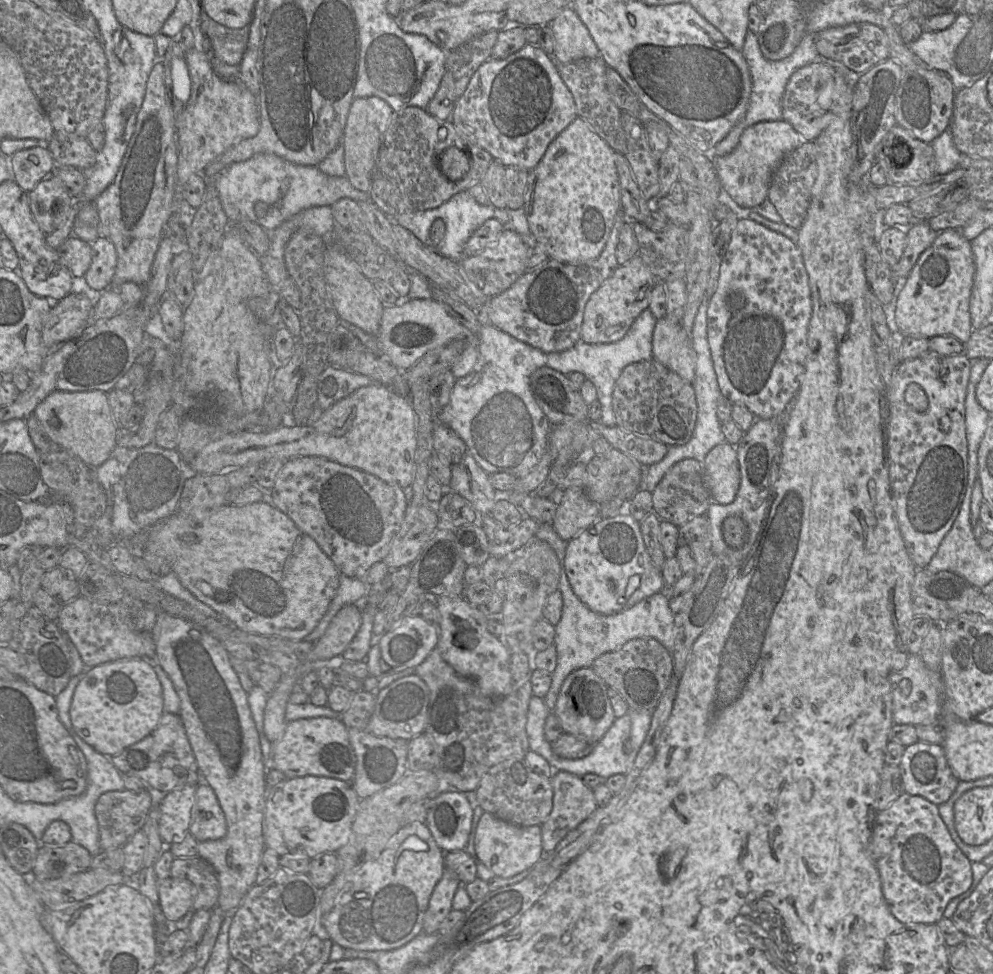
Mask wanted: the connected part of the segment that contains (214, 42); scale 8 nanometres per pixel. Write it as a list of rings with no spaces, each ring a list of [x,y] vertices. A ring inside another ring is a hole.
[[[204,11],[201,25],[204,36],[211,42],[212,54],[229,65],[239,65],[247,46],[249,26],[229,28],[213,20]]]

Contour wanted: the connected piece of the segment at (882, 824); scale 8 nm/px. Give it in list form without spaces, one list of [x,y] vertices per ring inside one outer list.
[[[903,792],[886,809],[877,811],[870,847],[887,907],[904,924],[936,924],[944,917],[948,903],[966,892],[972,884],[972,862],[952,839],[939,814],[938,805],[922,796]]]

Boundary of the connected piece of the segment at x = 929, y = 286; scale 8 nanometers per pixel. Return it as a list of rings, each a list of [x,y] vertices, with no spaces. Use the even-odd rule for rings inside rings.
[[[947,229],[937,234],[934,243],[919,257],[898,297],[887,307],[904,337],[954,336],[963,344],[970,339],[973,328],[969,304],[975,262],[971,241],[960,230]]]

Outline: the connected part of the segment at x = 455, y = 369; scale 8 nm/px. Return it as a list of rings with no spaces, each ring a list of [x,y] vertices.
[[[432,298],[409,299],[403,305],[385,305],[378,331],[378,354],[383,354],[398,369],[410,369],[427,352],[446,345],[454,339],[464,339],[467,344],[450,371],[459,379],[468,375],[477,361],[477,336],[450,316],[443,306]]]

